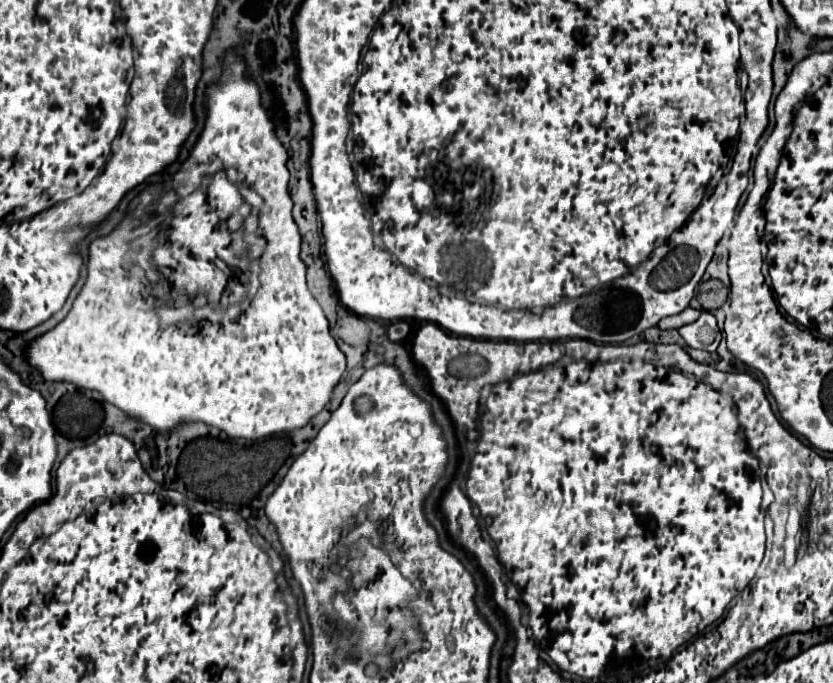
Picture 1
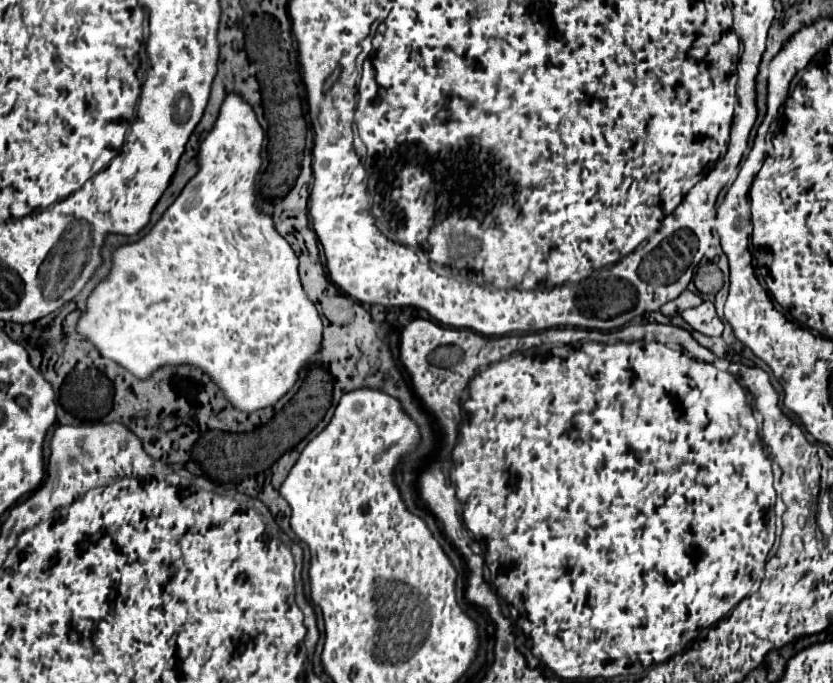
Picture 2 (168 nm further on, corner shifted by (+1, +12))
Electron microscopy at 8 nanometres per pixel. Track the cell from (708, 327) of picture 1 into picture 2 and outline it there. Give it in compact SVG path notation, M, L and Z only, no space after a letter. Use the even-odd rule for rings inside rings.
M703 302L697 308L689 308L683 314L683 320L697 332L705 336L721 336L723 334L723 322L719 320L713 302Z

